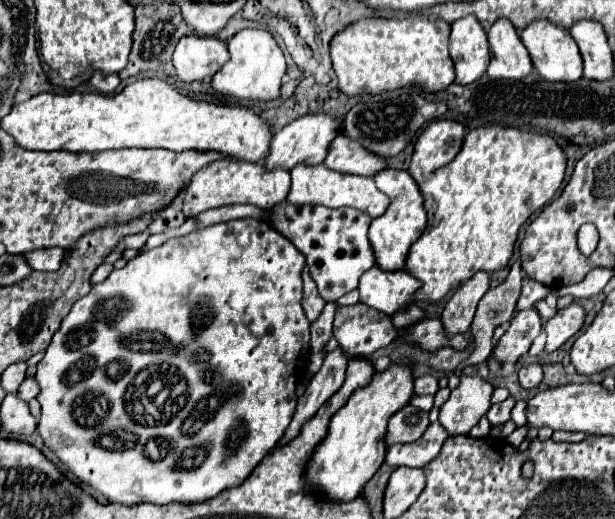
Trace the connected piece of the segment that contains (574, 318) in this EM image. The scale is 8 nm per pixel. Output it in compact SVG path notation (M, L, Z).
M569 304L567 308L559 310L547 324L545 324L545 332L547 332L547 352L557 350L561 344L565 344L573 334L577 334L581 330L585 322L585 310L579 304Z

